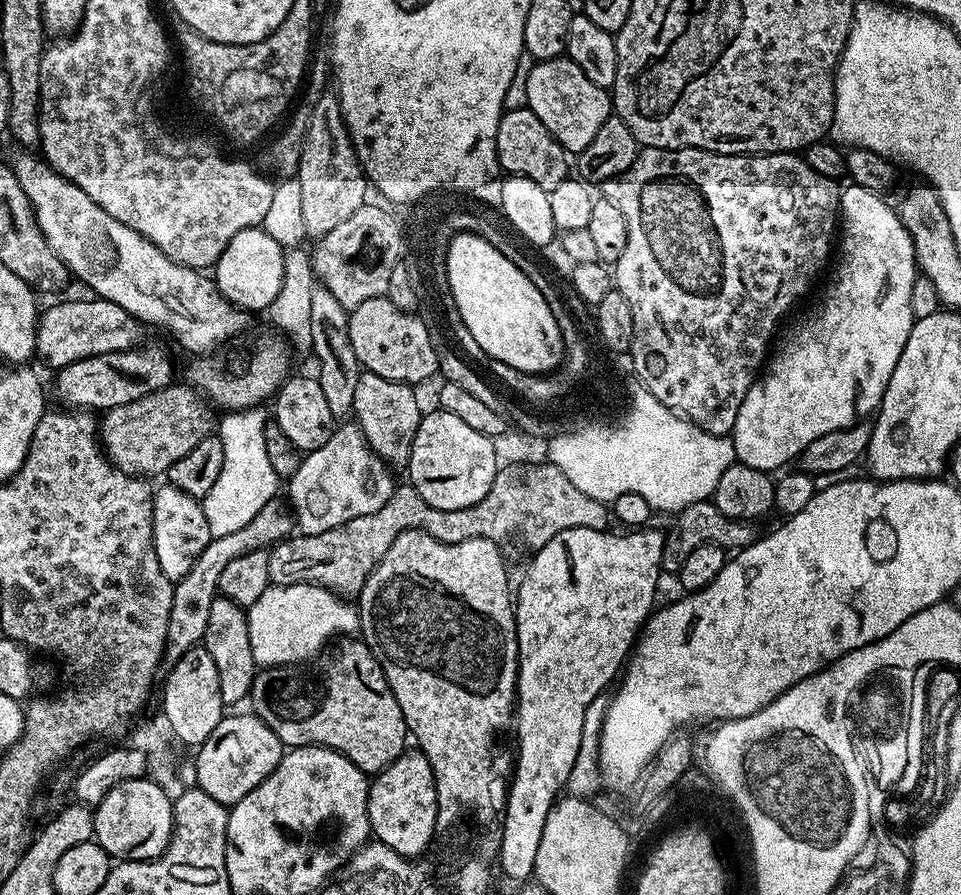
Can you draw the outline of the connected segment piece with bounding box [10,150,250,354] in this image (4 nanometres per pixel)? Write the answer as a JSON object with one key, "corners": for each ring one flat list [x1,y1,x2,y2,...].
{"corners":[[20,150,10,161,12,173,16,175,18,186,30,202,36,224,46,238,50,250,54,250,56,257,68,267,69,273,75,279,77,276,92,291,89,293,122,306,122,310,129,312,141,325,153,324,164,332,172,332,173,338,186,351,192,352,191,354,213,352,249,327,249,313,231,304,216,288,215,279,208,277,207,280,203,271,174,262,136,230,130,230,130,226,118,222,116,218,110,218,110,214,106,214,106,210,102,210,102,206,98,206,98,202,94,202,90,194,86,194,77,184,61,176,47,160,33,152]]}

